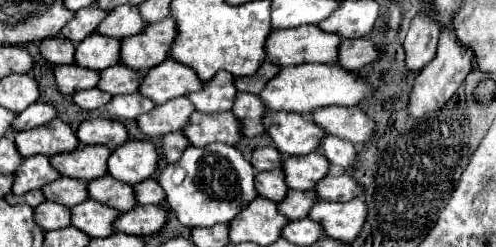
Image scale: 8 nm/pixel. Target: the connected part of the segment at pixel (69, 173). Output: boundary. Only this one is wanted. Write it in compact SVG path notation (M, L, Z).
M79 145L73 153L59 153L51 157L51 165L61 176L93 181L109 173L107 159L111 149L105 145Z

